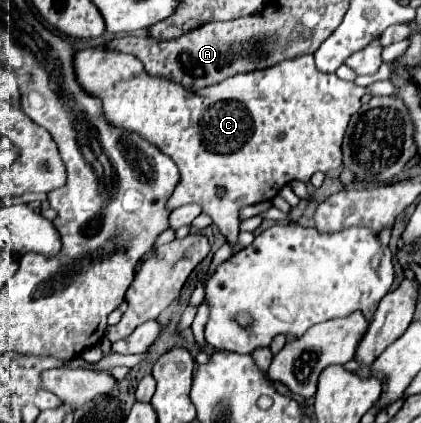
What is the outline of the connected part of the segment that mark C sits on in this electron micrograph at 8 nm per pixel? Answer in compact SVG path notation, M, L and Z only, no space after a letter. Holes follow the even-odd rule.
M91 47L91 49L83 49L83 51L77 51L75 55L75 73L77 73L77 81L83 85L83 89L87 89L87 93L99 97L103 101L103 111L105 111L105 117L113 123L113 125L119 125L127 131L135 131L139 133L143 139L147 139L149 143L153 143L155 147L159 147L165 155L169 155L175 165L179 167L179 173L181 173L181 181L169 201L169 209L177 209L181 205L187 205L187 203L199 203L203 205L203 213L207 213L213 223L219 227L219 231L227 237L227 243L231 245L233 249L233 255L239 253L243 249L243 245L239 243L239 209L241 207L247 207L247 205L255 205L255 203L261 203L261 201L271 201L289 181L297 179L297 181L303 181L303 183L309 183L309 179L313 177L313 173L317 171L323 171L327 173L329 169L337 169L341 167L343 163L343 153L341 153L341 143L343 143L343 137L345 137L345 131L347 131L347 125L349 125L349 119L355 111L359 111L361 107L361 97L367 93L363 87L357 87L355 83L351 81L343 81L339 79L335 73L321 73L317 67L315 67L315 61L313 61L313 55L303 55L303 57L297 57L297 59L291 59L291 61L283 61L275 67L269 67L269 69L263 69L263 71L251 71L251 73L241 73L241 75L233 75L233 77L227 77L225 81L221 83L215 83L215 85L209 85L209 87L203 87L203 89L183 89L181 83L175 83L175 81L169 81L165 77L153 77L149 73L145 73L145 67L143 63L133 57L133 55L127 55L127 53L119 53L115 49L101 49L101 47ZM217 189L223 189L223 197L217 195Z

